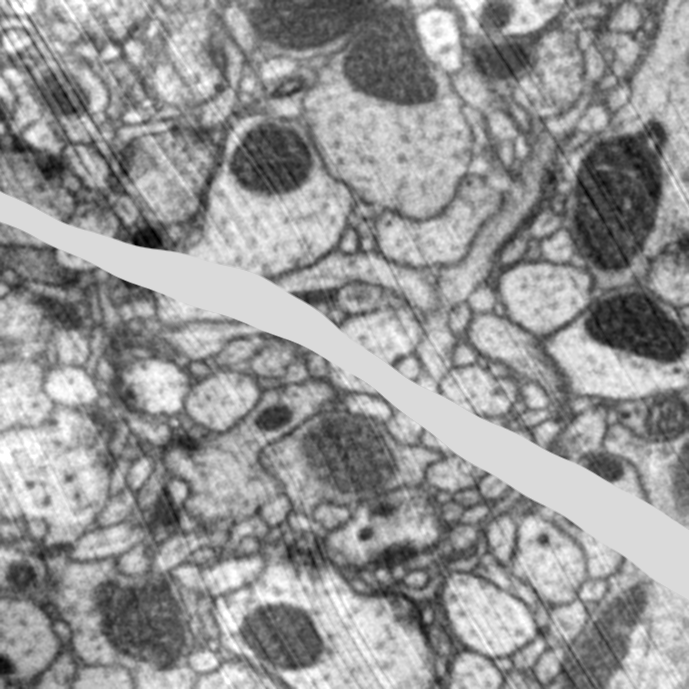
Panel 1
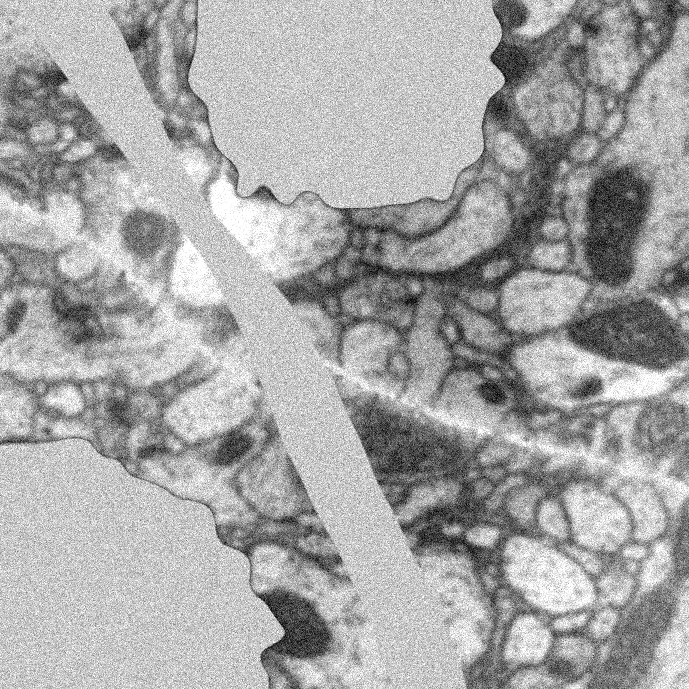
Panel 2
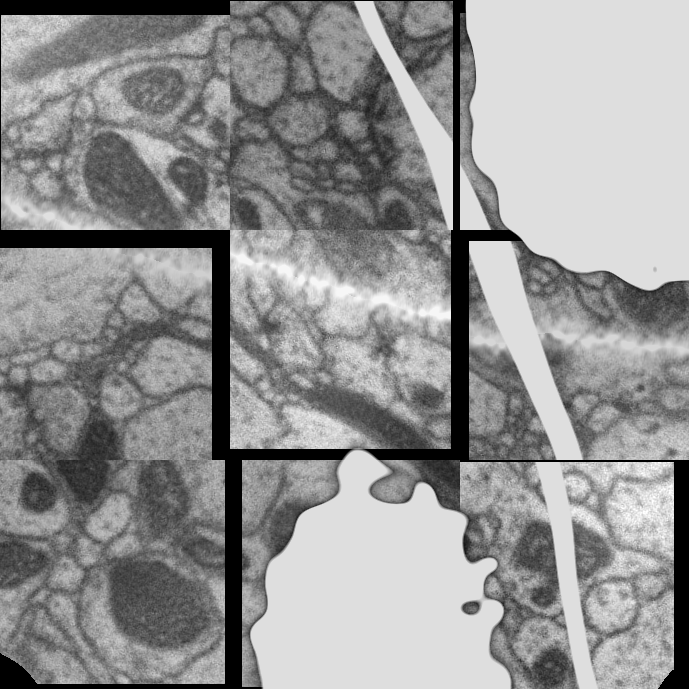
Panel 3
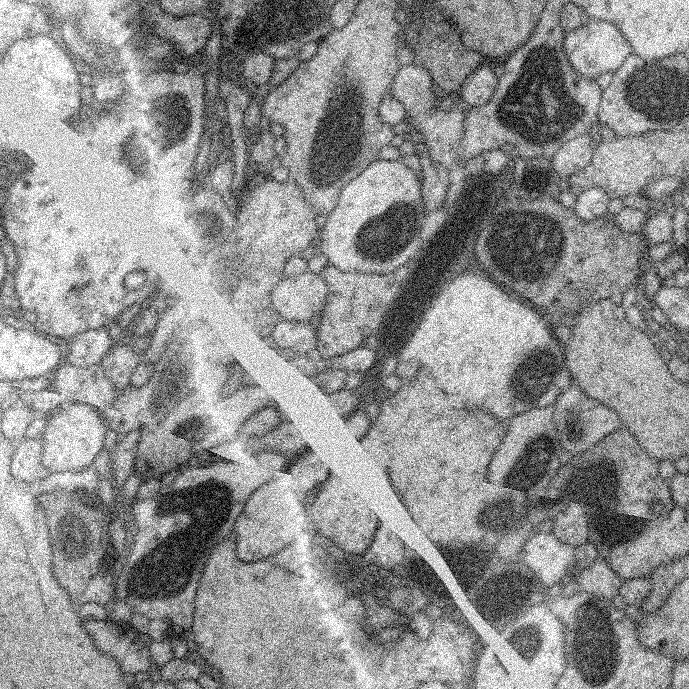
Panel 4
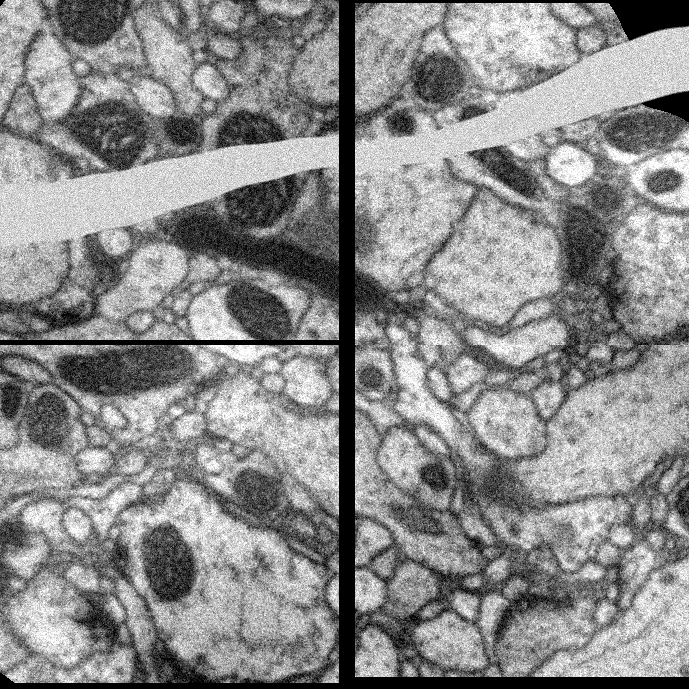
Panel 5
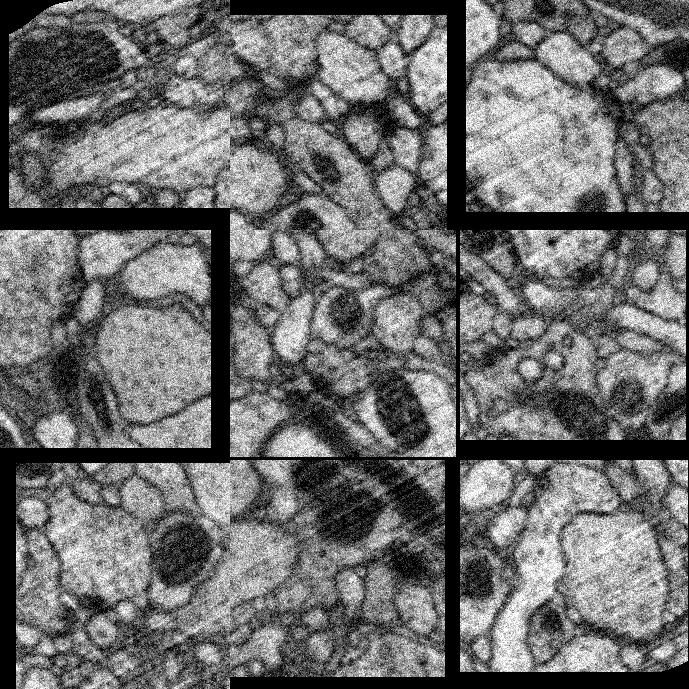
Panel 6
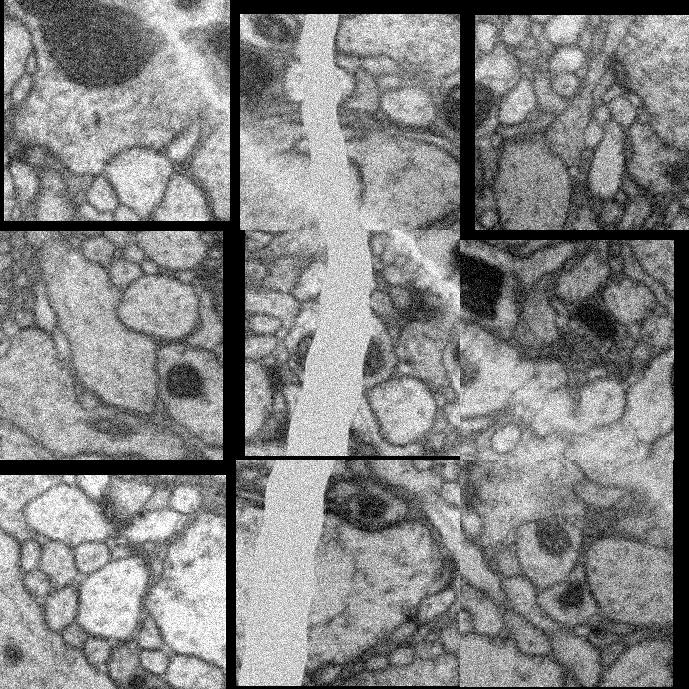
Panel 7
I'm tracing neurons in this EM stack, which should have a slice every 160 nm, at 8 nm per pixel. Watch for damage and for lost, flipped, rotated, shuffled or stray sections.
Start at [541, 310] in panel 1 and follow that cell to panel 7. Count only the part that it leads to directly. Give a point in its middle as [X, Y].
[157, 306]

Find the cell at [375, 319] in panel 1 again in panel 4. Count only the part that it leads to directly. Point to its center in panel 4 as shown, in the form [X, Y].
[297, 300]

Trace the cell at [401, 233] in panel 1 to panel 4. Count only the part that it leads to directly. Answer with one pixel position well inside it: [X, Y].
[341, 508]

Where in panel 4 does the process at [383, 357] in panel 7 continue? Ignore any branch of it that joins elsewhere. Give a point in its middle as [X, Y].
[298, 339]

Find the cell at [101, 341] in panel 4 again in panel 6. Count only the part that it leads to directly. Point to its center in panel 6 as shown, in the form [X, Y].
[406, 145]

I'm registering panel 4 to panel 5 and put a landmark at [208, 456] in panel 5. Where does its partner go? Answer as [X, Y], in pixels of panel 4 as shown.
[236, 182]

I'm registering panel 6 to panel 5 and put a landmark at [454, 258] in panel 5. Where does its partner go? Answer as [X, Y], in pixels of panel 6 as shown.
[197, 385]

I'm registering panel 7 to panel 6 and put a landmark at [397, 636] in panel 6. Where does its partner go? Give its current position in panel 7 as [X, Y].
[638, 262]

